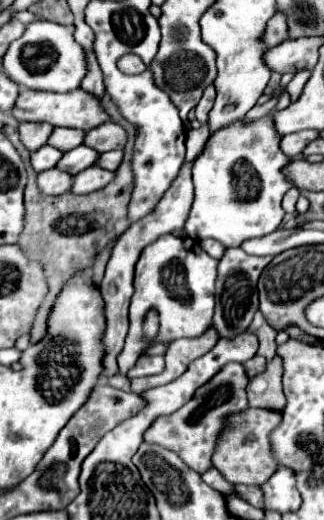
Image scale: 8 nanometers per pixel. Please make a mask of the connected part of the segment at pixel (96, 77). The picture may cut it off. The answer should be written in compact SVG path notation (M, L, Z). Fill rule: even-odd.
M88 52L88 78L82 82L82 88L84 92L88 94L94 94L96 98L102 98L104 96L104 82L102 82L102 74L100 74L100 68L98 68L98 62L94 58L92 52Z

